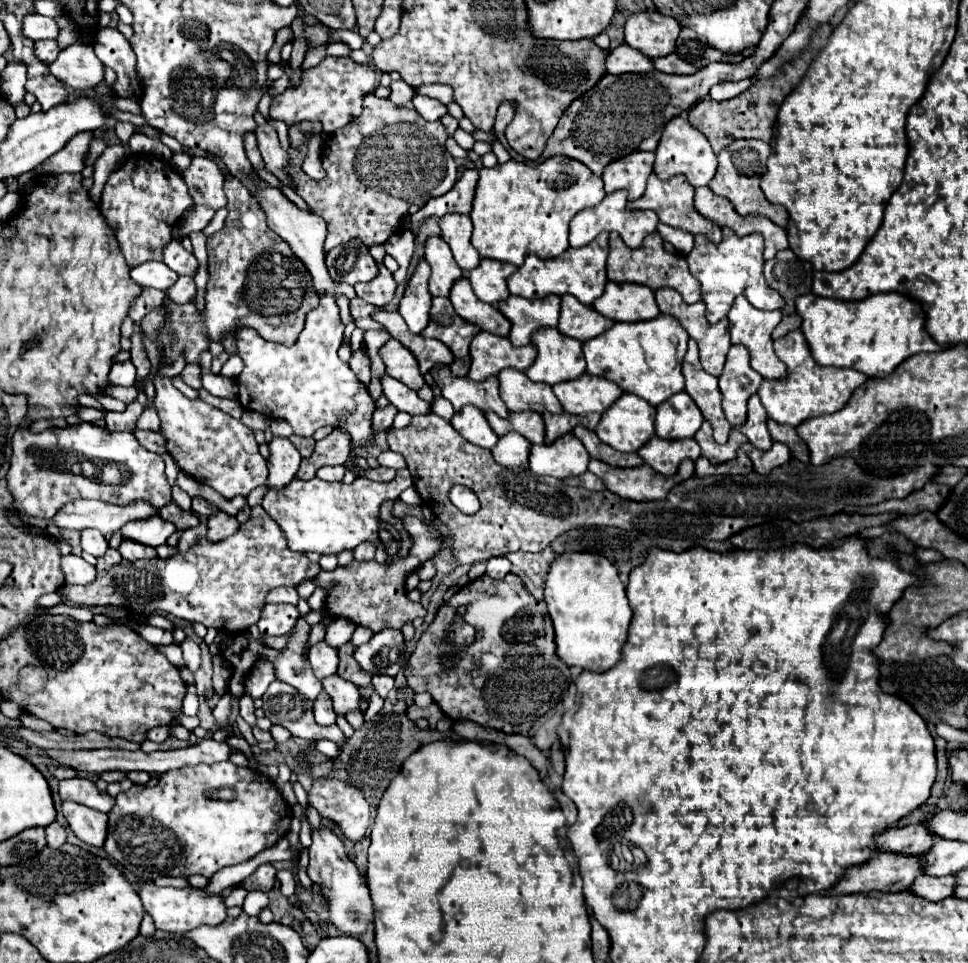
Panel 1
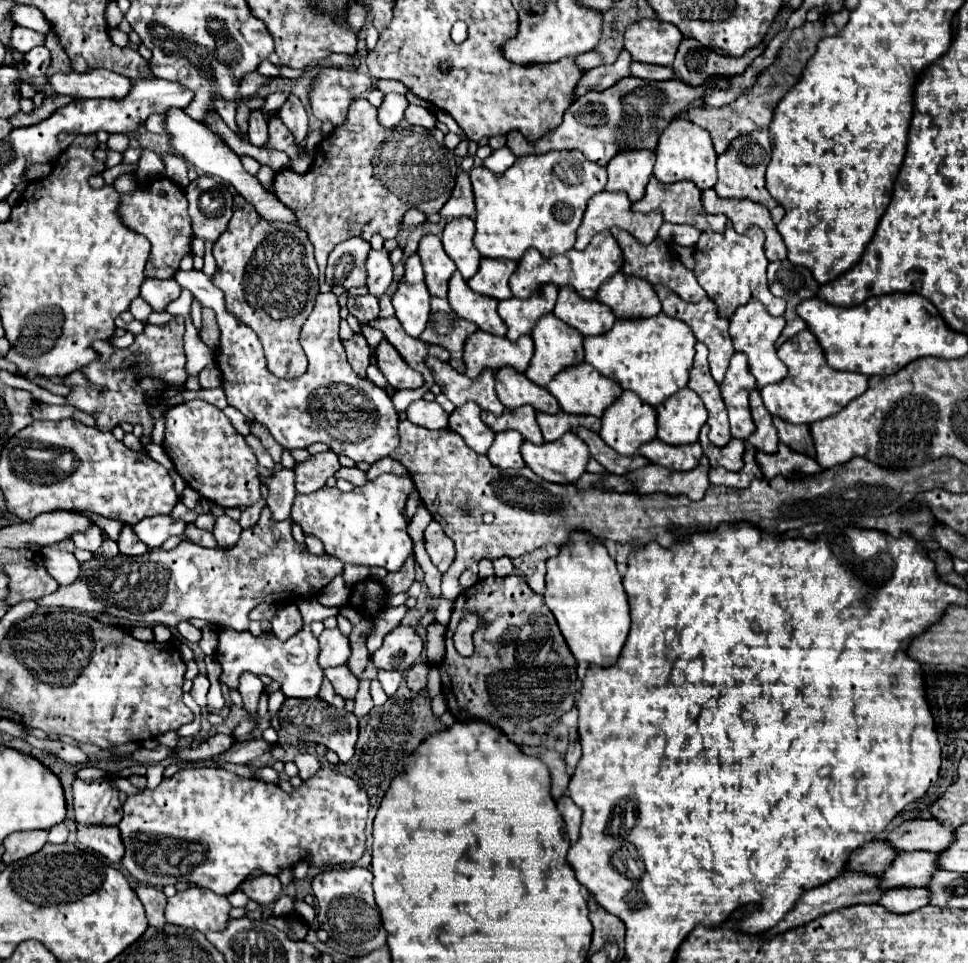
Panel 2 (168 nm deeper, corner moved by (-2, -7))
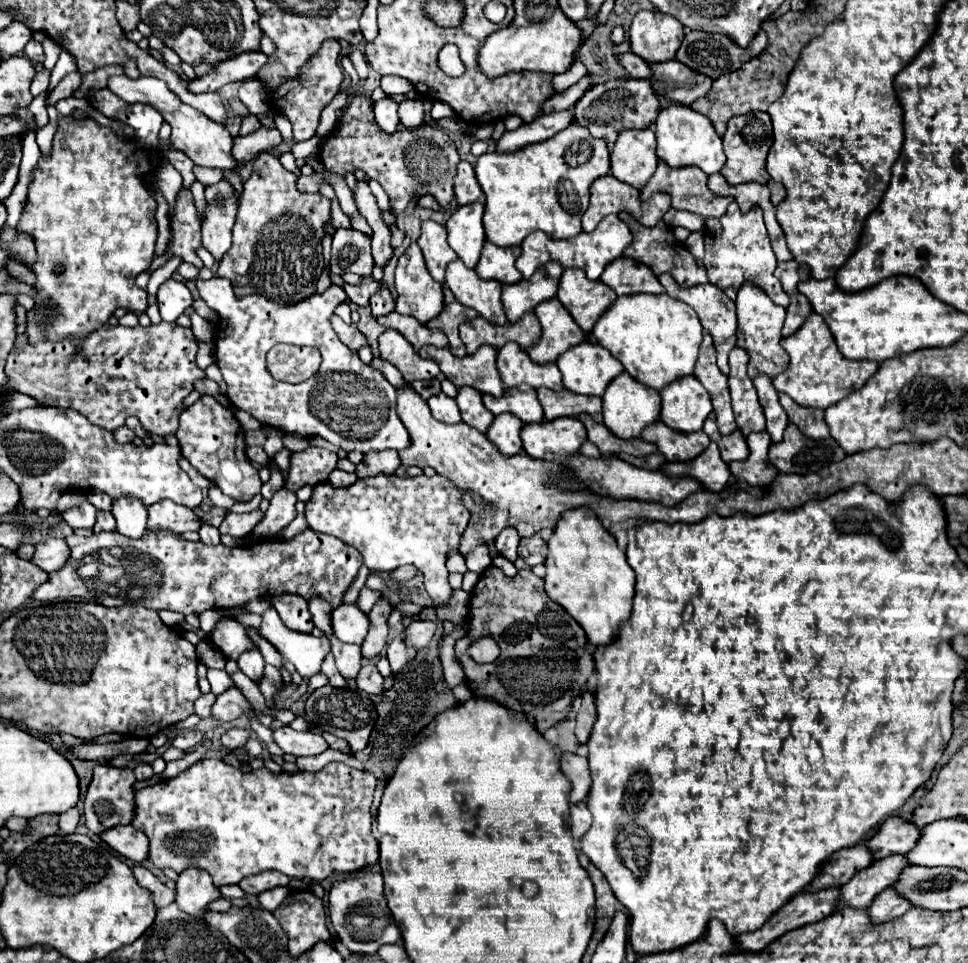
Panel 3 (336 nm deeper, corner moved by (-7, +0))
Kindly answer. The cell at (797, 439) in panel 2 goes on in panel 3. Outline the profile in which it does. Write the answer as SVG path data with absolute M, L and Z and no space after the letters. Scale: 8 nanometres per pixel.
M783 392L779 394L779 402L785 408L789 422L797 424L803 434L807 434L809 438L829 436L829 428L827 428L823 412L817 412L817 408L801 408L799 404L793 404L793 400L789 400L789 396L785 396Z

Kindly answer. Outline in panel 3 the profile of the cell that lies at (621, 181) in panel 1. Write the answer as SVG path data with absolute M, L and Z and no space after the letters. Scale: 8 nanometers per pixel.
M651 128L623 130L611 150L611 174L641 190L657 168L655 134Z

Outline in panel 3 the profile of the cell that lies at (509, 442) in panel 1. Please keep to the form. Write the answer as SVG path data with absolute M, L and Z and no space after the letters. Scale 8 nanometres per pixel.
M501 414L489 426L487 438L499 448L501 454L513 456L521 452L521 438L519 438L521 428L523 428L523 422L517 416Z

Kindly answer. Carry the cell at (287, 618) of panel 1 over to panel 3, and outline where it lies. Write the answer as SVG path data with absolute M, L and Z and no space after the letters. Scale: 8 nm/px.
M293 594L273 596L271 604L279 612L285 626L289 626L291 630L297 630L297 632L311 632L313 630L313 620L309 616L307 602L301 596L293 596Z

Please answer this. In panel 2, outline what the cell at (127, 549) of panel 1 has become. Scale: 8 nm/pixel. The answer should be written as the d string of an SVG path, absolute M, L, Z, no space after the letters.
M124 525L122 533L120 533L118 547L120 547L120 553L126 557L138 557L148 551L148 547L144 547L144 543L140 543L140 539L136 539L136 533L128 525Z

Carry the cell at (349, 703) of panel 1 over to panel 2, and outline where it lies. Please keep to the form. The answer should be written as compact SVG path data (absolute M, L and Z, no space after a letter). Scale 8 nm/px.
M346 665L340 667L332 667L324 671L324 677L332 683L334 691L342 697L342 699L354 699L356 691L358 691L358 679L348 671Z

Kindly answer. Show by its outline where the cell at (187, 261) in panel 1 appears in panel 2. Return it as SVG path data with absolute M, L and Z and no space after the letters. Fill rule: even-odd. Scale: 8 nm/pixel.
M176 271L174 279L180 287L188 289L204 307L216 311L218 327L222 331L220 351L216 361L222 369L224 391L228 405L238 409L248 421L262 423L270 429L272 437L284 449L306 449L312 443L326 443L338 455L346 455L352 461L376 463L388 457L398 445L398 415L386 391L378 389L372 381L360 379L344 353L340 343L340 307L334 293L320 293L316 297L314 311L304 323L300 345L308 357L308 369L296 379L280 379L270 373L262 343L258 335L244 323L240 323L224 307L222 291L202 271ZM290 407L300 407L304 413L288 413Z

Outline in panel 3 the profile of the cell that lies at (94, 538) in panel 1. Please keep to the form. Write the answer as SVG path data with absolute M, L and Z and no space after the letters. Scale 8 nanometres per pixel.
M83 502L77 508L69 508L65 512L61 512L61 516L65 518L65 522L71 528L91 528L95 524L95 506L91 502Z

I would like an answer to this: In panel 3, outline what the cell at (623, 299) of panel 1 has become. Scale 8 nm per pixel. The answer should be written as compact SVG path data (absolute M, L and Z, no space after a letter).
M619 256L605 268L601 274L601 280L611 286L617 294L663 294L665 288L659 284L657 276L651 272L651 268L645 268L645 264L637 260L629 260L627 256Z

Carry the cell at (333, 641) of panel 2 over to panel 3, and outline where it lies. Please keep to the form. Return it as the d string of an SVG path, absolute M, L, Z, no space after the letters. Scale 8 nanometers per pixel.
M353 602L353 604L341 604L331 614L333 618L333 630L335 636L341 642L349 644L361 644L369 630L369 618L367 614Z

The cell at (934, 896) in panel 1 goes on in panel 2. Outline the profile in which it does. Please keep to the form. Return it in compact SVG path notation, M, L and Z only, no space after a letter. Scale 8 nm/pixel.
M896 887L896 889L888 889L882 899L880 905L884 905L888 911L892 913L912 913L920 907L930 905L930 891L926 887L922 889L910 889L910 887Z

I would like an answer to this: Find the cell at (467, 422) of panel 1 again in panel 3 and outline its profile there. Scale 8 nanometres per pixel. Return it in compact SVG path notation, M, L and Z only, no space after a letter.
M465 386L457 392L457 398L455 398L459 410L461 410L461 418L465 424L477 428L479 432L487 432L487 428L491 426L493 422L493 414L483 406L481 402L481 392L477 392L475 388L471 386Z

